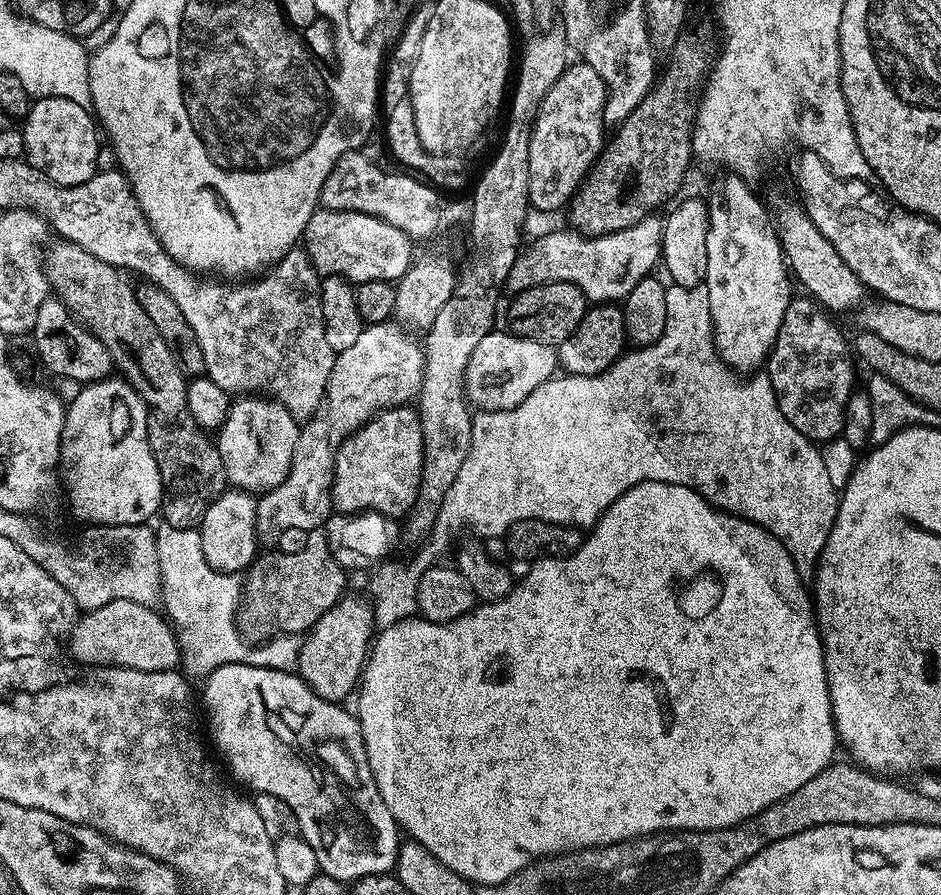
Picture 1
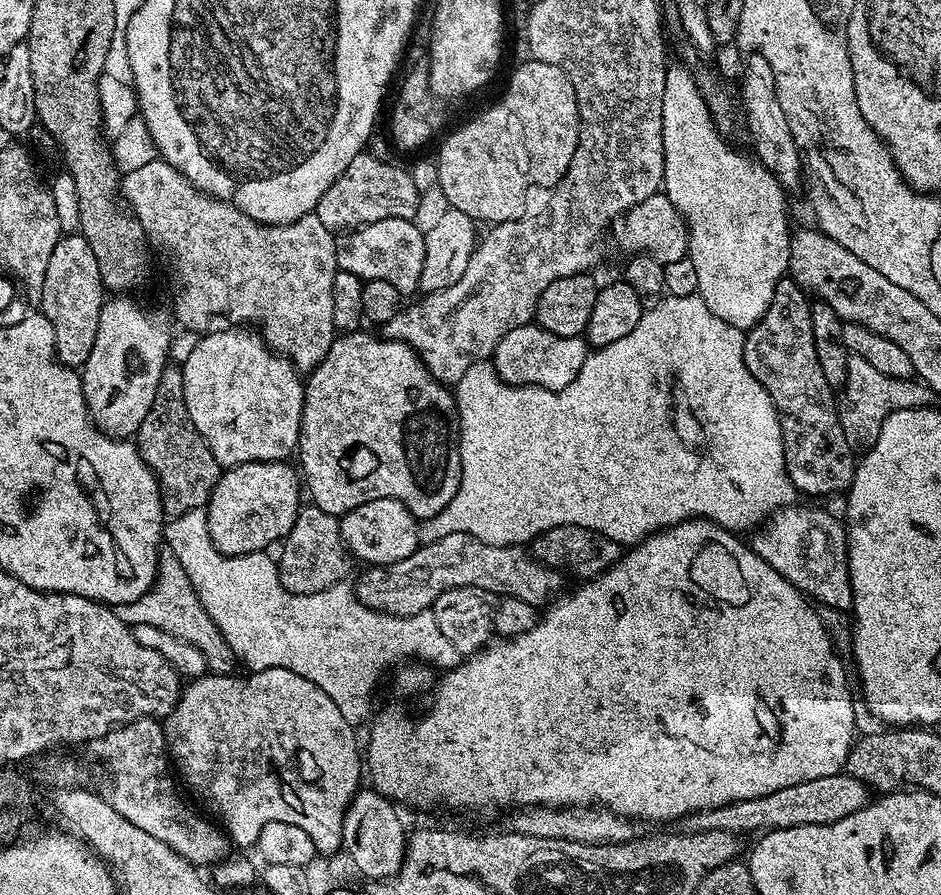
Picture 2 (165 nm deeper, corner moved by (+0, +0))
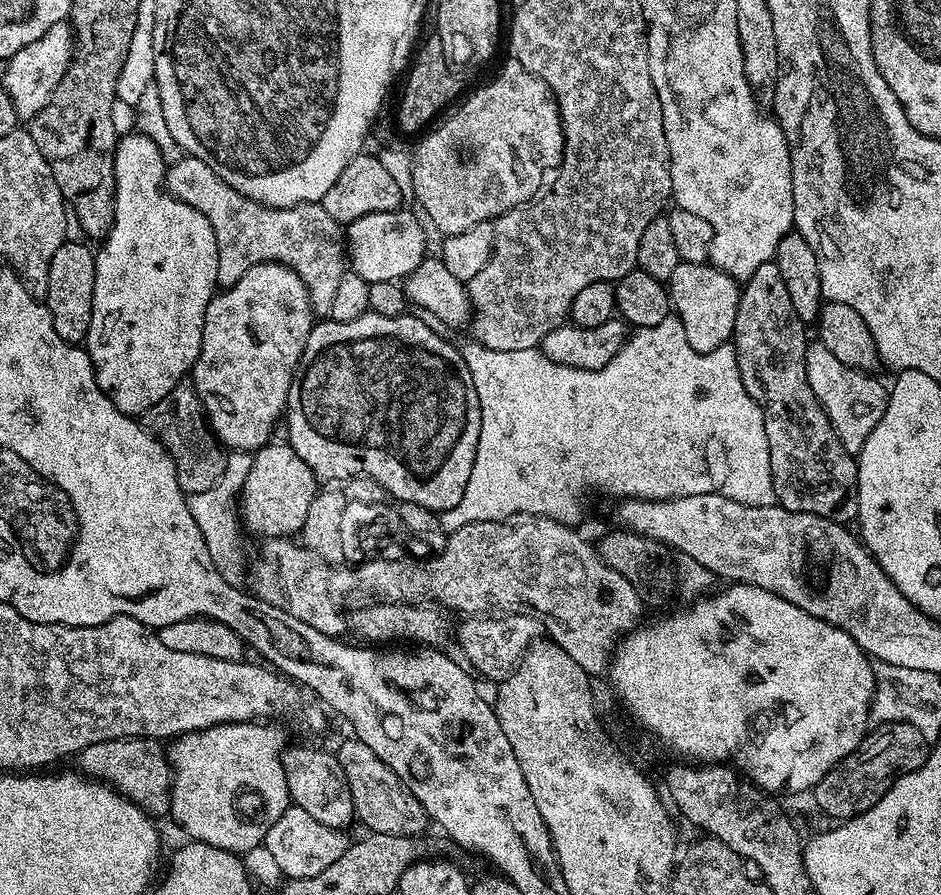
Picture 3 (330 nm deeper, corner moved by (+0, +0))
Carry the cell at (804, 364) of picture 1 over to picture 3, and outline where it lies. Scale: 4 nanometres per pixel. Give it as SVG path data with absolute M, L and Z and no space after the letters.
M776 263L758 266L758 270L754 270L740 288L737 318L730 340L736 350L742 386L764 412L773 490L779 497L779 507L791 512L818 514L827 520L855 521L858 510L856 460L844 449L842 442L838 442L838 434L834 434L830 418L826 418L818 398L814 398L814 390L810 390L810 382L806 378L806 350L810 337L804 332L807 332L806 326L790 302L790 293L786 290L786 282L782 282L782 274L778 274Z

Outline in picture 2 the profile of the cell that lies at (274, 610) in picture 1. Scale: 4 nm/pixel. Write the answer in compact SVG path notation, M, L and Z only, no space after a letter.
M313 504L301 507L290 534L283 541L286 549L278 565L280 581L291 593L320 593L347 577L352 558L341 538L340 521L320 507Z

